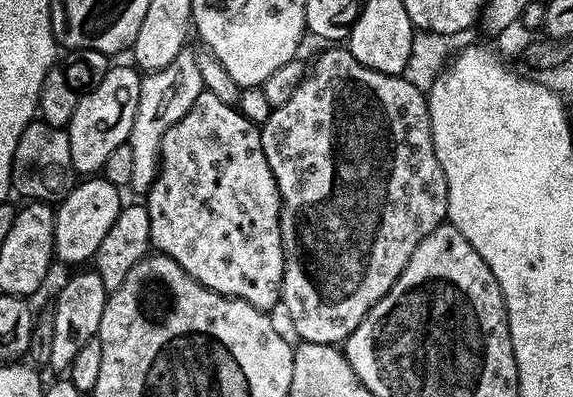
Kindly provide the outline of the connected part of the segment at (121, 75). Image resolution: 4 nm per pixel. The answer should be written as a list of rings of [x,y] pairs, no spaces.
[[[116,64],[105,75],[105,79],[101,79],[101,83],[97,83],[97,87],[93,87],[88,93],[82,94],[79,98],[77,111],[73,111],[73,119],[66,127],[67,134],[69,135],[69,152],[73,154],[73,167],[76,174],[98,174],[109,155],[121,144],[127,143],[127,137],[130,135],[131,128],[133,127],[133,119],[137,115],[139,82],[141,80],[140,70],[132,67],[130,64],[128,65]]]

